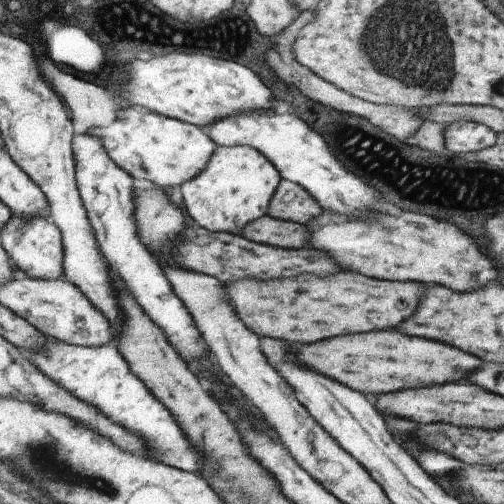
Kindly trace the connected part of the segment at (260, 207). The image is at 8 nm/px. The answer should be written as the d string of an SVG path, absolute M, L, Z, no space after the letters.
M219 145L205 172L183 184L181 192L186 209L196 225L211 232L240 235L249 222L270 216L271 202L282 180L280 169L256 148Z

